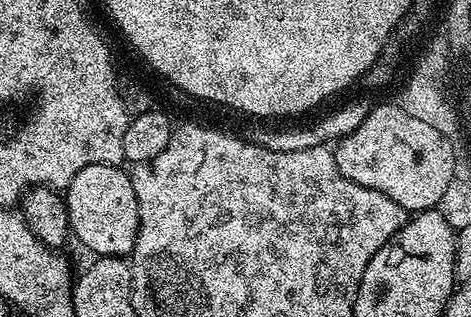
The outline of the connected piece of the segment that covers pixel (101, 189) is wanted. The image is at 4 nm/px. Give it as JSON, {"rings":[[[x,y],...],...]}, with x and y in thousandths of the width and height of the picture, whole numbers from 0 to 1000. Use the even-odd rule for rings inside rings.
{"rings":[[[193,517],[183,536],[153,543],[142,571],[140,640],[144,647],[144,716],[204,808],[261,808],[278,798],[293,738],[293,625],[285,612],[280,558],[261,527],[242,517]]]}

